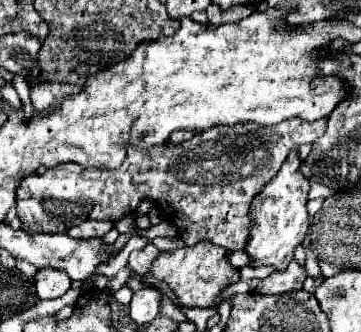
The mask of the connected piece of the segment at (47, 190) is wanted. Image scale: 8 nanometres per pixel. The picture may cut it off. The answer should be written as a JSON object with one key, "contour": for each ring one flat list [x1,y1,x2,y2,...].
{"contour":[[325,118,323,120,315,120,315,122,307,122,307,120,285,120,283,124,275,124,271,128,263,128,259,124,235,124,231,128,227,126,219,126,219,128,209,128,207,132,201,132,201,134,195,134,191,140,183,142,183,144,177,144,177,146,155,146,155,148,149,148,149,150,139,150,139,148,133,148,129,146,127,148,127,158,123,160,123,164,115,170,107,170,107,168,83,168,79,164,61,164,61,166,55,166,55,168,49,168,43,176,39,174,31,174,27,178,21,180,19,184,19,190,17,190,17,216,23,220,23,230,27,232,65,232,67,228,75,226,75,224,81,224,85,220,111,220,111,222,117,222,119,218,127,216,127,214,133,214,137,204,145,198,149,200,155,200,157,206,163,210,165,216,171,216,171,222,173,226,179,230,179,238,187,244,187,246,193,246,193,244,199,244,199,242,211,242,211,244,217,244,217,246,223,246,227,250,243,250,247,238,249,238,249,204,251,200,259,194,259,190,279,172,283,160,287,158,287,154,291,152,291,148,299,148,301,144,313,144,321,134,325,132]]}

